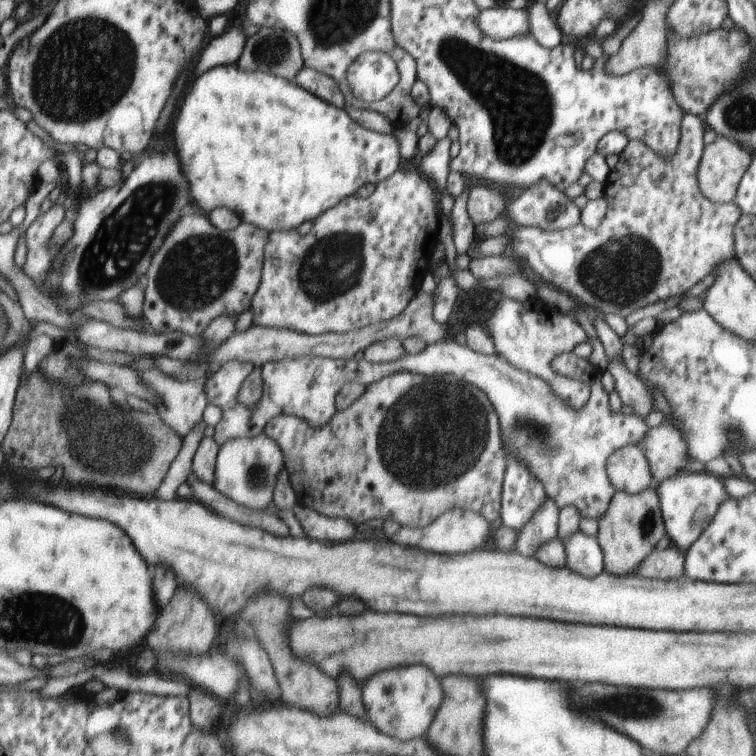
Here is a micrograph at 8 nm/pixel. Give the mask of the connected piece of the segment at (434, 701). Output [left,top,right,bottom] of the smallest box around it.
[362,664,444,740]

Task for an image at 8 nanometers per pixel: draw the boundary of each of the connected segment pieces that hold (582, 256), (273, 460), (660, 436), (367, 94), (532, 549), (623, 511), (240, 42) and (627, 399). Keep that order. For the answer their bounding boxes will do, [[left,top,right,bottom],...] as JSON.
[[508,113,743,319],[216,432,282,508],[637,422,691,483],[347,49,397,103],[515,498,560,557],[597,486,664,576],[198,23,247,76],[607,355,654,417]]

